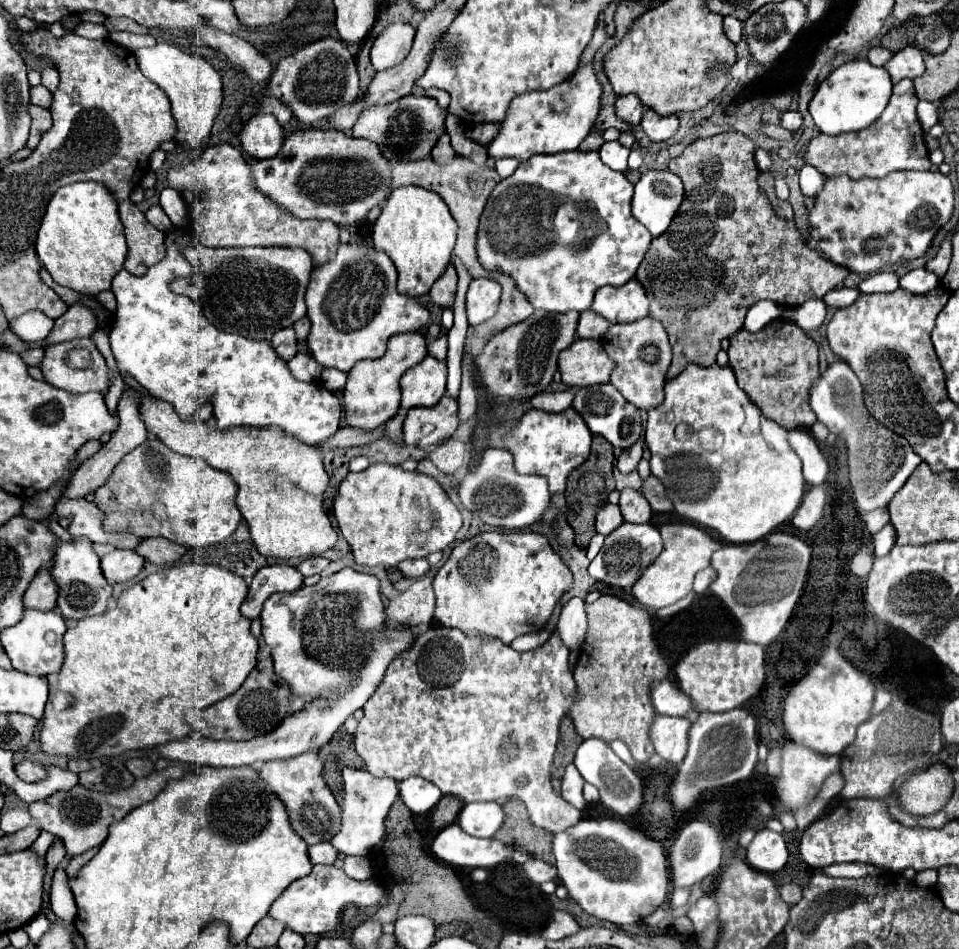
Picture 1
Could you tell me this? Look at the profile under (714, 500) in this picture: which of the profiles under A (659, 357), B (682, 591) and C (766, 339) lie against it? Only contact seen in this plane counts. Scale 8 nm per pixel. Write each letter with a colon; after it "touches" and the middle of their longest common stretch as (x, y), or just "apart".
A: touches (663, 398)
B: touches (698, 525)
C: touches (755, 403)

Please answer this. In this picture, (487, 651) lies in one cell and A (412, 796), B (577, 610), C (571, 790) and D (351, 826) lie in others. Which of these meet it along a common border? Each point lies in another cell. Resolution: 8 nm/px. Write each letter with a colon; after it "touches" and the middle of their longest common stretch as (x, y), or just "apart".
A: touches (425, 779)
B: touches (563, 641)
C: touches (570, 803)
D: touches (380, 777)

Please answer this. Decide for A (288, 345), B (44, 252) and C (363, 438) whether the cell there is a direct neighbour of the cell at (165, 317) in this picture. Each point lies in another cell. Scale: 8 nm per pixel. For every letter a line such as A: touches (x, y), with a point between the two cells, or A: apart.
A: touches (277, 352)
B: touches (113, 278)
C: touches (331, 436)

